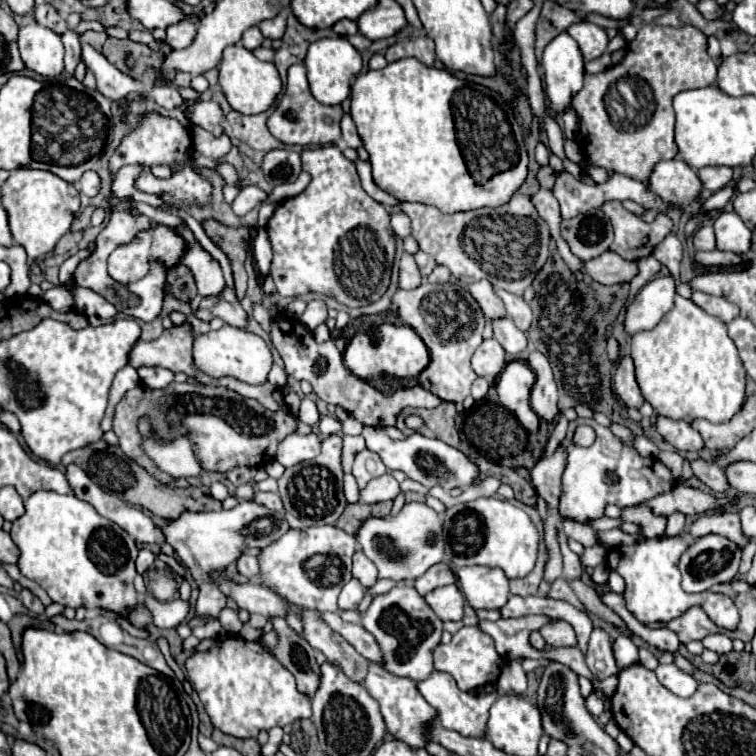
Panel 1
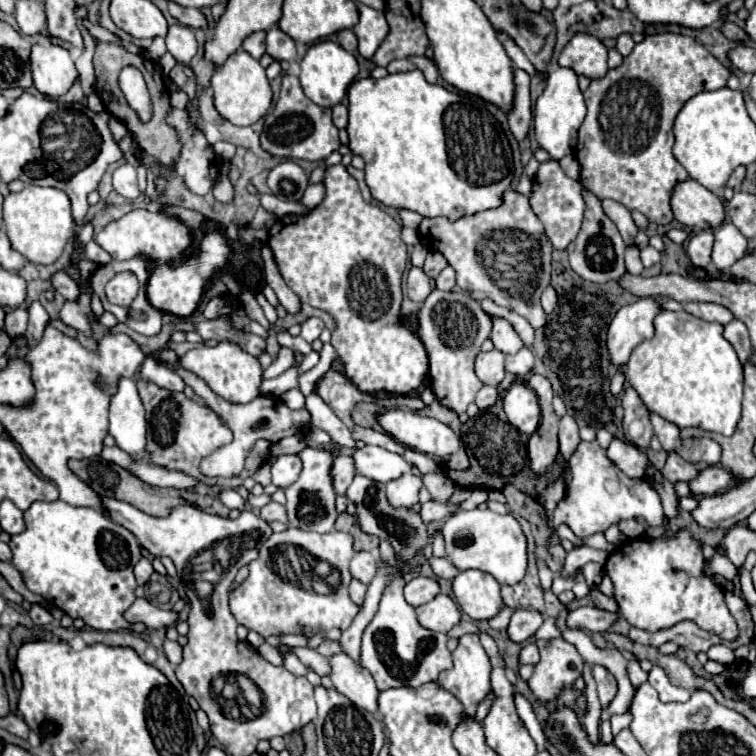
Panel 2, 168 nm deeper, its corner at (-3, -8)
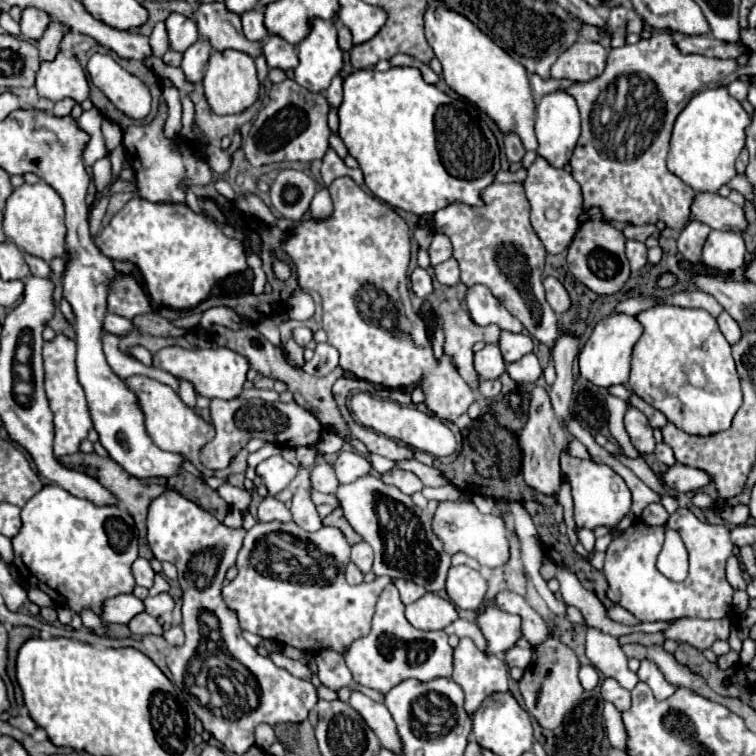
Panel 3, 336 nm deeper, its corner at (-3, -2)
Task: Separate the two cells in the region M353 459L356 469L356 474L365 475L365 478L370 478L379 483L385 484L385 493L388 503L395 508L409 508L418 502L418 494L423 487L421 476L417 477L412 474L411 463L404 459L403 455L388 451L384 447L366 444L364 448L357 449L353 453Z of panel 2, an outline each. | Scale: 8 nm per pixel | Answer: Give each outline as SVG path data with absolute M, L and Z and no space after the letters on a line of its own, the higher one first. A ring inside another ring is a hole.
M366 444L364 448L356 448L353 454L355 473L382 484L400 479L405 473L412 473L413 465L403 455L384 447Z
M412 473L401 475L400 479L385 483L385 493L388 503L395 508L409 508L418 502L418 494L423 487L421 476Z

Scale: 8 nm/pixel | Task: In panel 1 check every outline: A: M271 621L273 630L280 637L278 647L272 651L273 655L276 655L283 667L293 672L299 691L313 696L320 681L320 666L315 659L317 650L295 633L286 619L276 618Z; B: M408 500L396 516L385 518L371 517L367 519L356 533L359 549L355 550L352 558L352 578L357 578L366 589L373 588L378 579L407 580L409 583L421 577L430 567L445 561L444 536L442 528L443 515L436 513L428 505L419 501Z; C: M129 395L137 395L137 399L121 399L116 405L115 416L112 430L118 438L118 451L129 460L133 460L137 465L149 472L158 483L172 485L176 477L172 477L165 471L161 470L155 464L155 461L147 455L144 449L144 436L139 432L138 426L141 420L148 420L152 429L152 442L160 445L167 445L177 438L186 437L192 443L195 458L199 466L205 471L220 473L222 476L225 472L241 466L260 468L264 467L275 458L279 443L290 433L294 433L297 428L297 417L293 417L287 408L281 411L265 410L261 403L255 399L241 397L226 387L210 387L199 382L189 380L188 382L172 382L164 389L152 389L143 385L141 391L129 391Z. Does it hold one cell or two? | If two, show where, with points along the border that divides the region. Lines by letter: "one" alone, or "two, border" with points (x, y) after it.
A: one
B: two, border (359, 549), (376, 566), (378, 578)
C: one

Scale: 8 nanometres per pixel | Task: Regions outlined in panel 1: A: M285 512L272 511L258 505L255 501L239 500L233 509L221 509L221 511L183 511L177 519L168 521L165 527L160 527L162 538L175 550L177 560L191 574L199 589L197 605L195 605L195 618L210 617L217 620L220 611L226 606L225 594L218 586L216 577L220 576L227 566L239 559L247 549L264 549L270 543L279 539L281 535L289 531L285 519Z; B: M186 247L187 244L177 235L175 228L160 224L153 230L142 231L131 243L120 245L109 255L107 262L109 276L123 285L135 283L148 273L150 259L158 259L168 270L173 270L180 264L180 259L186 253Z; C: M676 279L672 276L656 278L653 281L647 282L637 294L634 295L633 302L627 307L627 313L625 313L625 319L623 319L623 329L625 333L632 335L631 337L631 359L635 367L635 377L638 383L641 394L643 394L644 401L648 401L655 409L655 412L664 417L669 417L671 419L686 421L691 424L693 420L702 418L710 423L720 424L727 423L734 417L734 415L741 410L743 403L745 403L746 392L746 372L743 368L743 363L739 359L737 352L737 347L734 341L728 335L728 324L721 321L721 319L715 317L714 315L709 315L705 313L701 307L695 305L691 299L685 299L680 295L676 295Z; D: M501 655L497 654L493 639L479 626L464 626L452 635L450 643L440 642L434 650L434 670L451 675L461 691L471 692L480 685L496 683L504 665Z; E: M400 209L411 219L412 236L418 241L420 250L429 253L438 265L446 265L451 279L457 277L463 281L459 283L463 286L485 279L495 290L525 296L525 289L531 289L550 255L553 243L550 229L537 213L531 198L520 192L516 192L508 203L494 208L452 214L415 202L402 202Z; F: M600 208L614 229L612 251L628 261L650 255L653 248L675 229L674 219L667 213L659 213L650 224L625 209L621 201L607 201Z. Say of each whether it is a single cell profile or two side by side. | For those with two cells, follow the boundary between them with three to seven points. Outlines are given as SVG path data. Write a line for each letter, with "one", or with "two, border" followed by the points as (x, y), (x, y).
A: one
B: one
C: two, border (676, 295), (672, 306), (652, 328), (640, 330), (632, 335)
D: one
E: one
F: one

